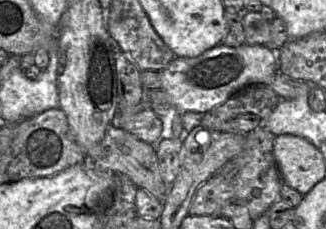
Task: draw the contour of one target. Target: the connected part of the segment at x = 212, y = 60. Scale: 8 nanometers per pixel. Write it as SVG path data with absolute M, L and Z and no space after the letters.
M244 43L238 47L219 44L201 55L193 58L174 57L169 65L160 71L162 89L168 94L172 104L179 113L188 111L202 115L214 107L224 103L239 90L251 85L269 85L277 72L277 54L266 45L250 45Z

